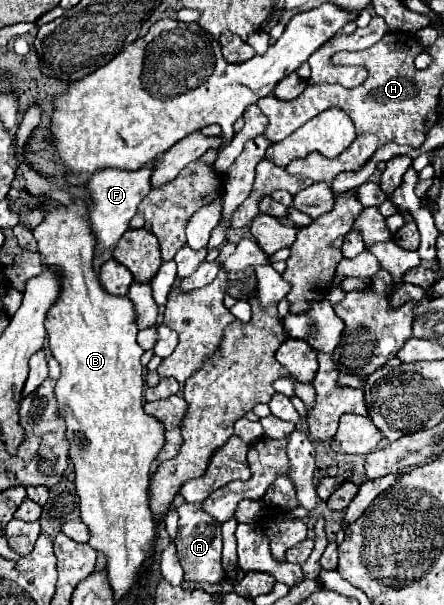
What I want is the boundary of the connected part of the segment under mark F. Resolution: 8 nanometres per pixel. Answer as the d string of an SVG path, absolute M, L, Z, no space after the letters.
M154 162L146 164L144 168L140 168L136 172L124 172L124 170L118 170L118 168L102 168L102 170L94 172L94 176L88 184L88 192L92 196L88 210L90 210L92 232L96 236L96 250L114 248L114 244L128 230L132 216L138 212L138 204L152 190L152 184L150 184L152 172L154 172Z

